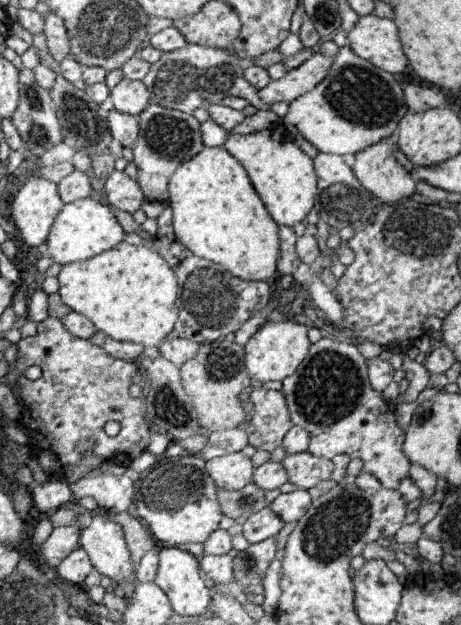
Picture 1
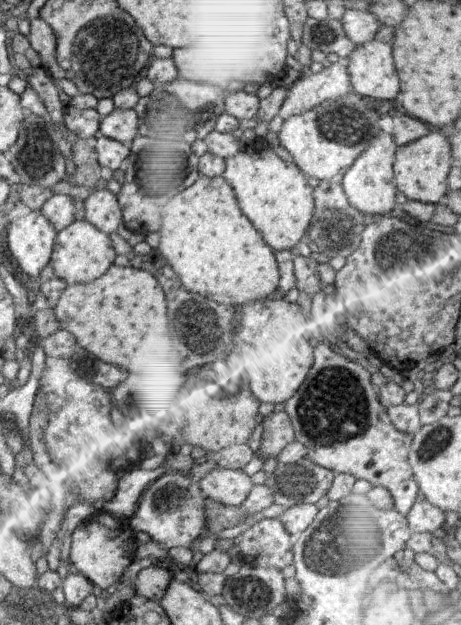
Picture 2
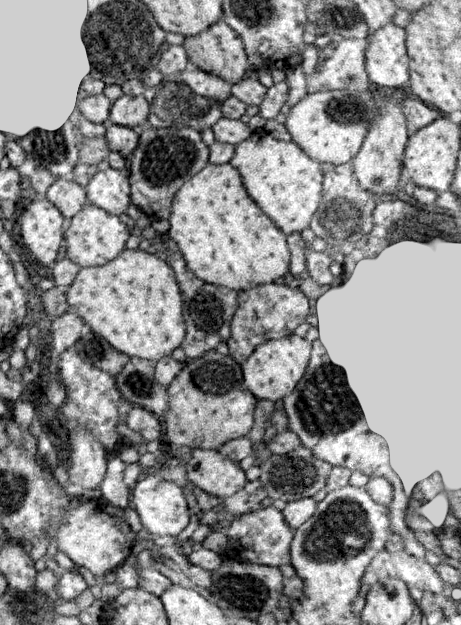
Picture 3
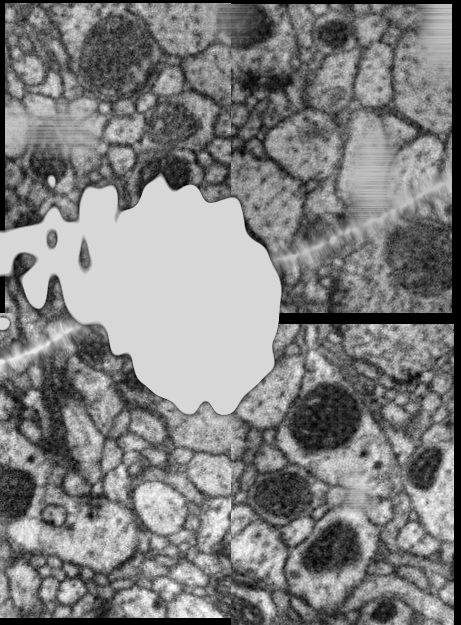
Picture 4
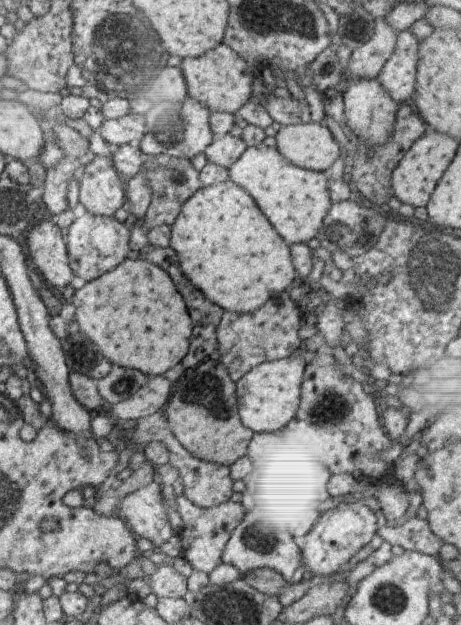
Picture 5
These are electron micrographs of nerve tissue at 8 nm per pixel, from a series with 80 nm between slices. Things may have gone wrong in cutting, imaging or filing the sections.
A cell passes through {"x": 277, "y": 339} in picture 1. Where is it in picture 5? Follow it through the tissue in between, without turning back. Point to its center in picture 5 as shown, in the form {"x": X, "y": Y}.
{"x": 269, "y": 396}

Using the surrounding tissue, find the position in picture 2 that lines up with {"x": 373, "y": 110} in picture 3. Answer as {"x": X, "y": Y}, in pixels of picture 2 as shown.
{"x": 364, "y": 125}

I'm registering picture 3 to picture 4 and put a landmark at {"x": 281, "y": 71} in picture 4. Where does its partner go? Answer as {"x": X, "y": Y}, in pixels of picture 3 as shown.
{"x": 300, "y": 54}

